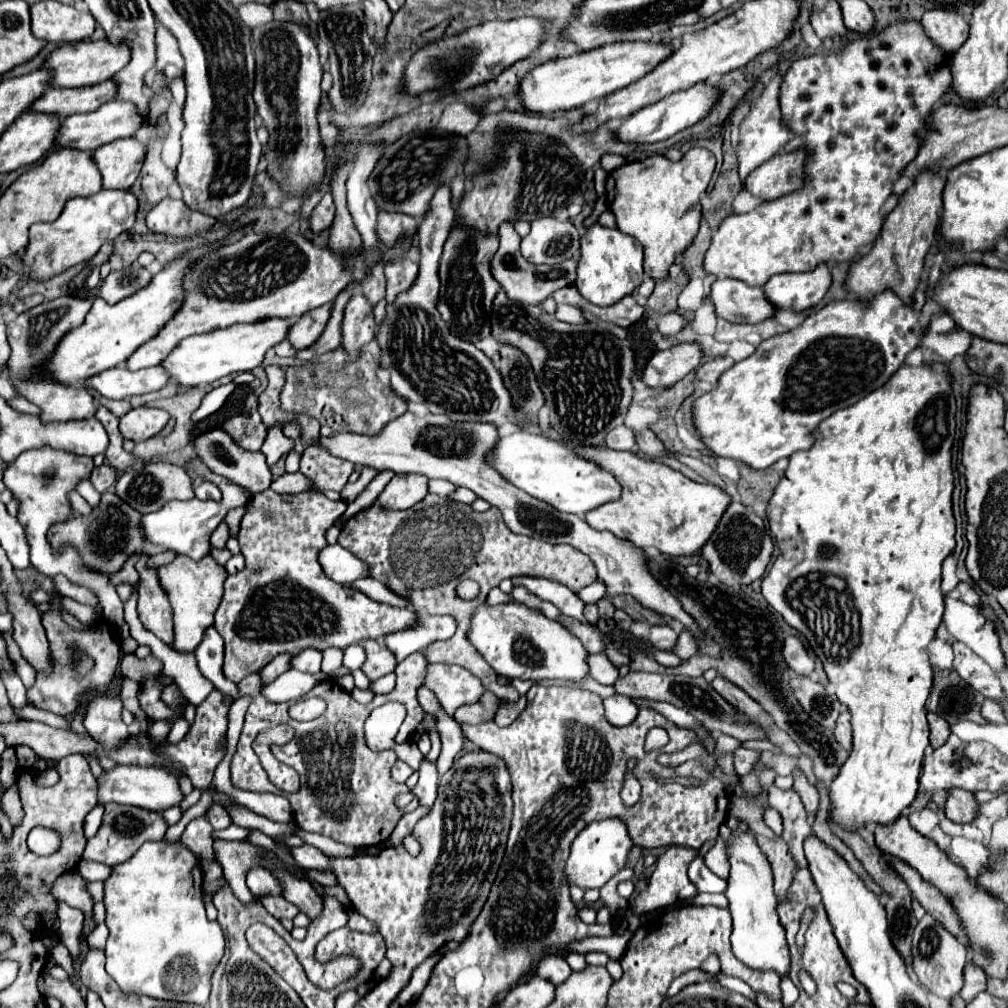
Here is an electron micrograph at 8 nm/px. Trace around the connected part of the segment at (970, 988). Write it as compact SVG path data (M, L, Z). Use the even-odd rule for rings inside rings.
M967 963L965 967L965 973L963 973L963 989L961 989L961 995L965 999L965 1003L969 1003L977 993L981 993L985 989L985 971L981 967L977 967L975 963Z

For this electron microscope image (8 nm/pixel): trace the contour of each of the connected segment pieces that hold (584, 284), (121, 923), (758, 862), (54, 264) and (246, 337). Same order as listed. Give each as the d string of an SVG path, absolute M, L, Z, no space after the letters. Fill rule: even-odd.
M599 223L591 225L581 237L581 259L577 267L577 289L579 293L599 305L609 307L621 301L625 295L631 295L643 281L643 245L617 229L601 227Z
M143 843L133 857L111 867L111 875L103 881L103 885L103 903L107 913L105 925L109 927L109 939L105 945L105 971L117 981L117 985L127 993L207 1005L211 993L211 975L223 957L225 937L221 925L205 915L203 871L199 859L195 859L195 855L191 855L183 843Z
M735 831L733 841L729 843L729 863L731 873L727 877L725 897L729 899L729 911L733 915L733 955L749 969L771 969L777 971L779 977L787 977L791 969L791 955L785 939L785 927L781 925L775 909L777 897L773 893L773 873L767 857L761 853L751 833ZM747 893L753 897L747 897Z
M99 191L91 197L69 199L59 219L51 223L35 223L29 229L29 243L19 253L21 263L29 269L33 281L47 281L73 265L85 263L95 255L103 243L113 241L119 233L129 231L135 223L137 199L129 191Z
M265 319L257 323L235 325L235 327L203 333L203 335L193 335L183 339L167 355L167 359L163 359L161 367L169 373L169 379L179 383L181 387L197 387L203 383L213 383L225 375L251 371L259 367L267 349L287 337L289 327L291 323L285 319Z

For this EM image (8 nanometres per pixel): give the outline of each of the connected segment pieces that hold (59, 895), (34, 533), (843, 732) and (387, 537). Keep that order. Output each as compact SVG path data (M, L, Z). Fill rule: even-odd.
M73 868L65 871L62 875L59 875L51 887L51 893L57 901L65 901L69 903L71 907L79 907L85 911L85 933L91 933L91 929L95 927L91 923L91 907L93 907L93 901L87 893L86 881L80 875L77 868Z
M49 447L29 449L29 451L21 453L7 467L7 471L3 475L3 483L21 501L17 519L19 519L19 523L23 523L23 527L27 531L27 541L29 541L29 547L31 547L31 565L47 577L63 573L73 583L93 589L97 593L103 609L105 609L105 621L115 625L115 627L121 627L123 625L123 603L121 603L119 595L115 593L115 587L109 585L109 579L105 575L91 575L91 571L87 571L83 567L83 563L79 563L77 551L63 549L63 553L59 557L53 557L51 547L45 539L51 523L63 521L63 519L67 519L67 515L73 513L73 509L69 505L69 499L67 499L67 493L75 489L79 479L87 479L91 469L93 469L93 459L91 457L79 457L79 455L71 455L71 453L65 453L65 451L49 449Z
M843 709L839 719L837 719L837 725L835 725L835 739L845 747L845 749L851 749L851 739L853 739L853 727L851 727L851 713L849 709Z
M433 493L405 511L381 507L377 501L371 503L367 509L359 511L345 523L339 535L339 545L351 551L355 557L363 559L371 569L371 577L385 583L395 593L409 597L415 611L429 611L431 615L453 615L457 619L455 635L447 641L431 643L425 651L427 661L465 667L481 679L485 689L507 701L517 701L519 693L511 687L499 685L499 675L495 675L483 655L467 639L471 617L475 615L477 607L485 603L487 593L493 587L499 587L503 579L517 575L553 579L567 585L571 591L587 587L597 579L595 565L579 549L515 535L505 525L497 507L479 513L473 511L471 505L443 499ZM461 579L473 579L481 585L477 599L461 601L455 595L455 587Z

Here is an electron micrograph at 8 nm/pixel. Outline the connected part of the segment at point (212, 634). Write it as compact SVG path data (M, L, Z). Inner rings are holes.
M213 625L207 627L201 643L195 649L195 657L197 657L201 673L209 681L213 681L215 689L223 691L225 695L229 695L233 699L239 699L239 695L241 695L239 687L235 683L231 683L229 679L225 679L225 675L221 671L221 667L223 667L223 639L215 631Z

